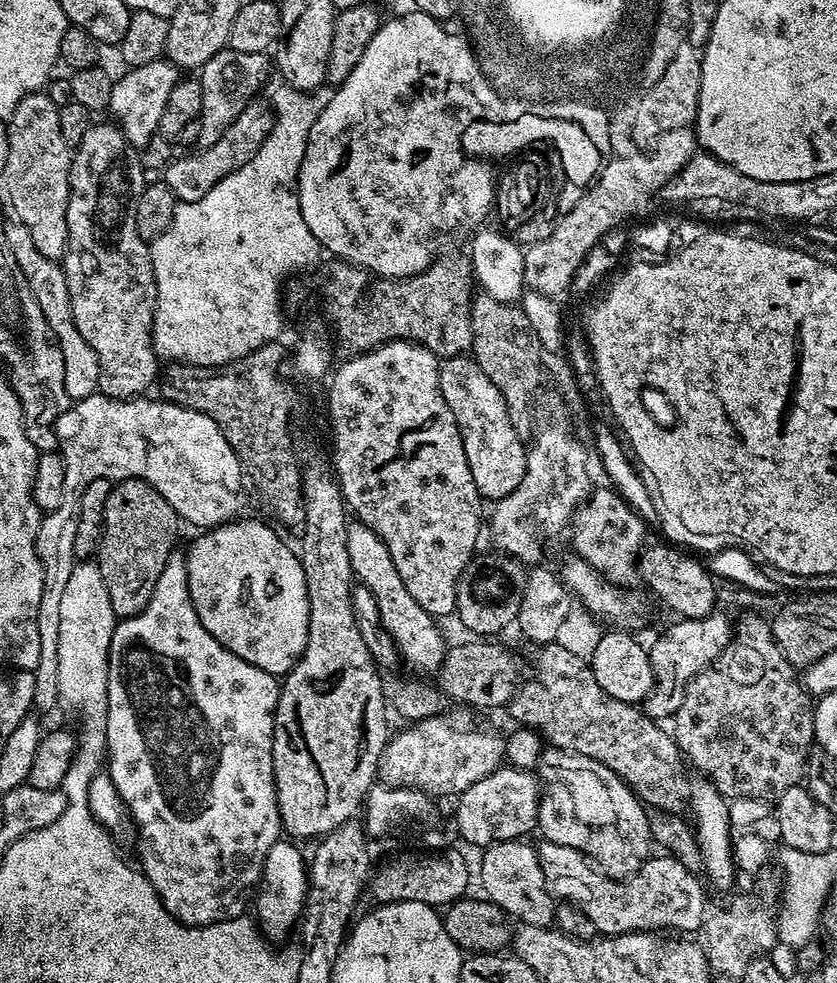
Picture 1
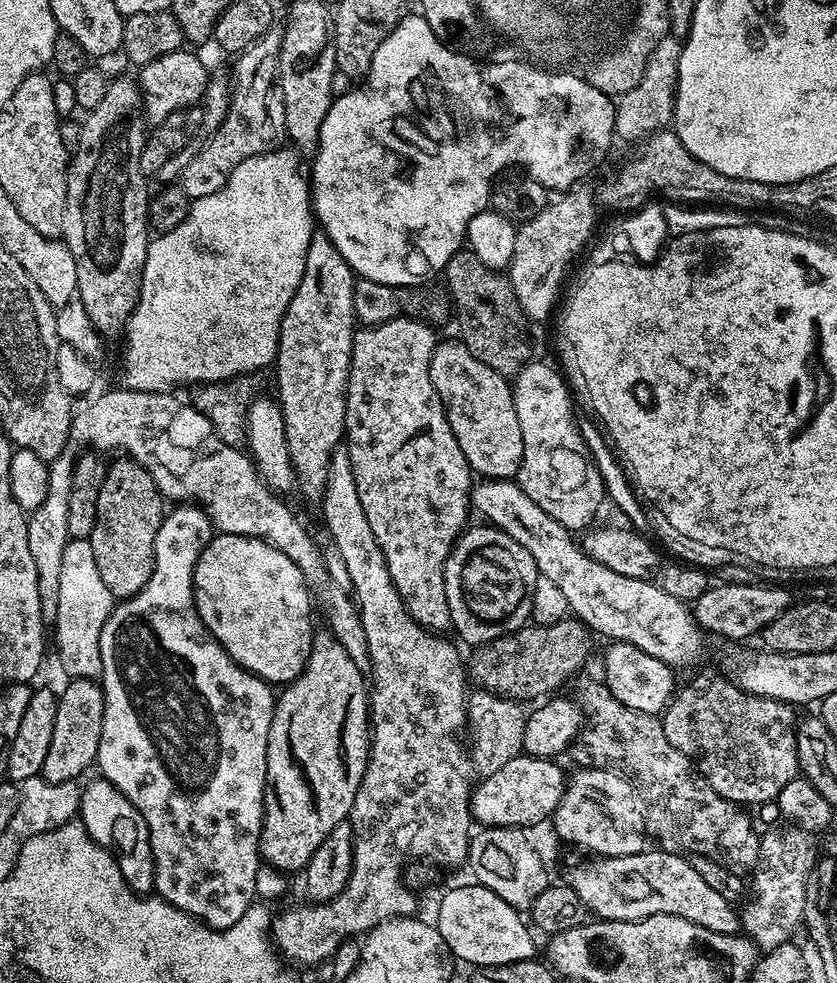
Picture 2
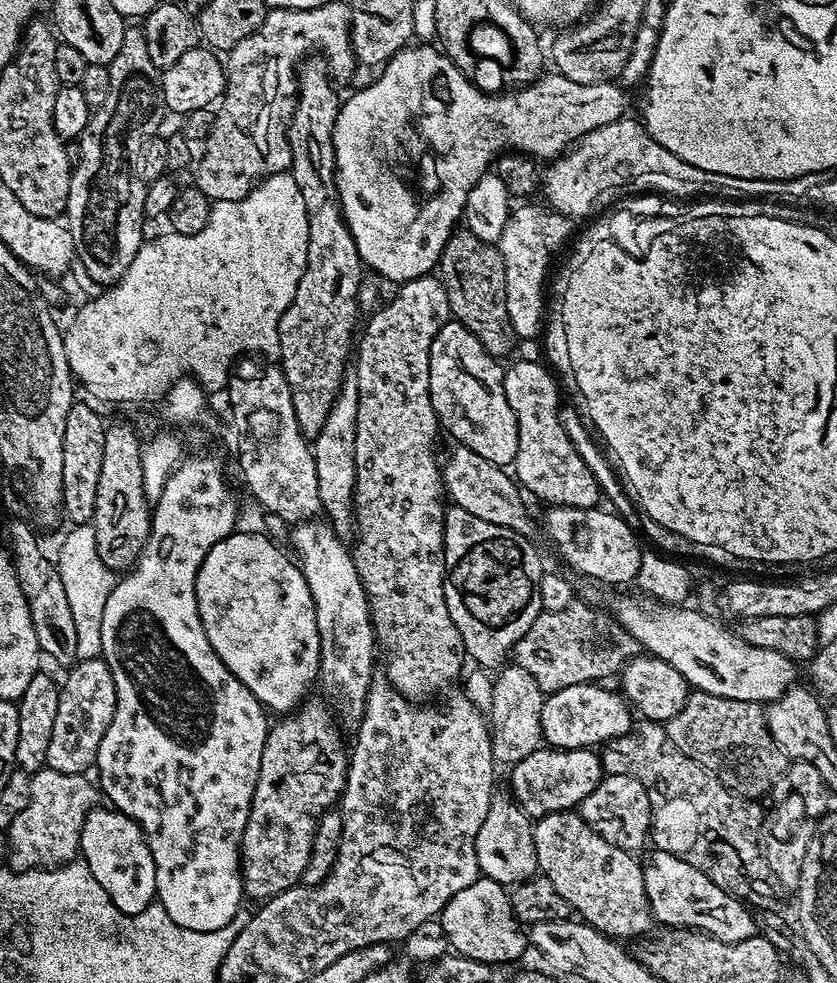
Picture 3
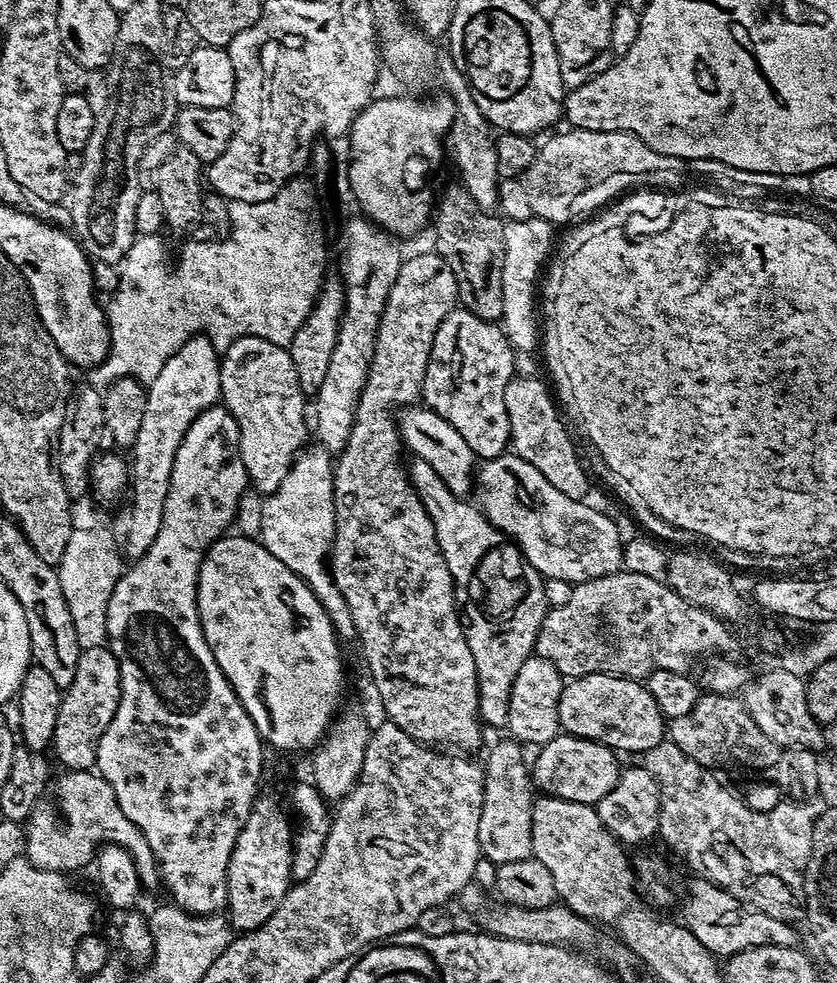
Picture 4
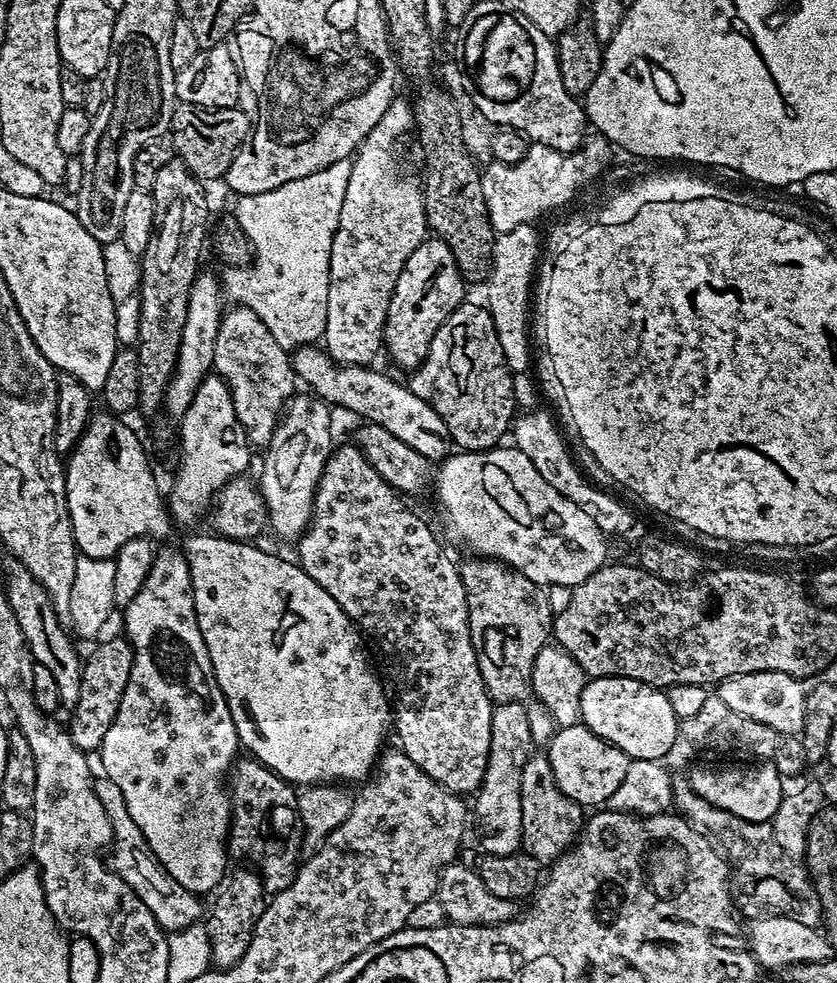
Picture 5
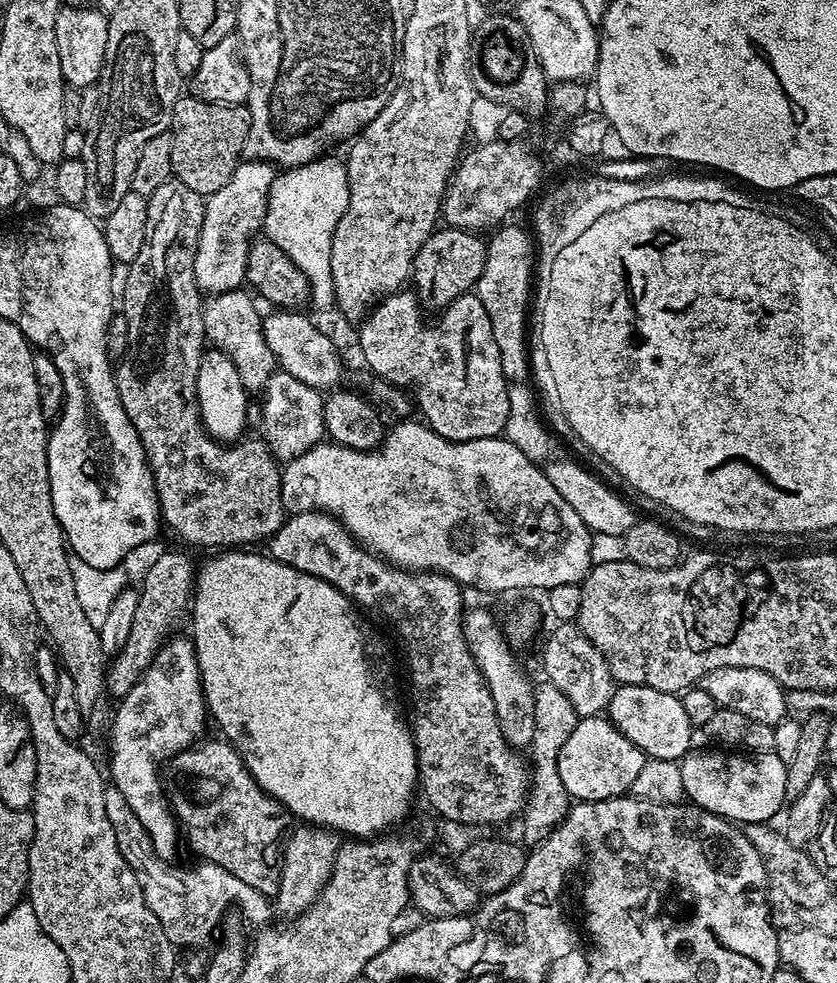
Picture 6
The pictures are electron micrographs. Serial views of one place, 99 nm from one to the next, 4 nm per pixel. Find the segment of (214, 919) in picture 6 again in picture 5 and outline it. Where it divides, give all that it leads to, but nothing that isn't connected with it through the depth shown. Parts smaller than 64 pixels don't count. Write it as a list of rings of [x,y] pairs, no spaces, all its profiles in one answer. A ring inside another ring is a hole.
[[[106,778],[95,781],[96,797],[100,800],[106,810],[106,814],[112,823],[112,860],[110,856],[110,867],[117,876],[122,878],[142,898],[146,910],[154,914],[158,926],[164,929],[165,933],[171,934],[181,932],[184,928],[189,928],[192,924],[201,923],[202,908],[200,912],[201,897],[195,892],[186,890],[166,874],[166,870],[158,862],[158,858],[150,850],[142,830],[138,830],[138,825],[134,823],[134,818],[130,818],[130,810],[126,810],[126,798],[122,798],[122,790],[114,786]]]

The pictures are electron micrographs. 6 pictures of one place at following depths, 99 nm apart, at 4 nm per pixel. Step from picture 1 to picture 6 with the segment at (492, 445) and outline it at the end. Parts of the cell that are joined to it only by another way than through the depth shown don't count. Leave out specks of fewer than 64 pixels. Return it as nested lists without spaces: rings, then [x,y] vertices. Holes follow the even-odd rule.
[[[397,290],[381,299],[379,303],[373,307],[372,311],[364,317],[360,328],[360,352],[364,355],[364,360],[368,363],[368,368],[374,375],[380,376],[379,378],[383,383],[393,385],[401,390],[410,391],[411,399],[420,407],[423,423],[427,424],[433,432],[436,432],[442,438],[453,440],[454,442],[470,442],[471,440],[491,440],[499,437],[503,433],[506,426],[506,418],[510,414],[510,398],[508,397],[509,380],[502,374],[502,358],[498,358],[498,346],[494,342],[494,330],[490,330],[490,314],[486,314],[486,306],[482,306],[480,297],[475,294],[460,296],[454,303],[448,305],[439,313],[440,321],[437,324],[432,324],[428,328],[428,324],[424,321],[425,313],[422,311],[422,305],[416,298],[415,291]]]

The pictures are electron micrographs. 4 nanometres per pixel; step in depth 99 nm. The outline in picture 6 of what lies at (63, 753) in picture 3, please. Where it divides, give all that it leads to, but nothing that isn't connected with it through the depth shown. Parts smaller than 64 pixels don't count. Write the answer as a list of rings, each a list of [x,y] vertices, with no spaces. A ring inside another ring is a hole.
[[[164,552],[149,566],[144,581],[138,584],[138,611],[134,614],[130,635],[126,637],[126,646],[122,646],[122,650],[111,657],[106,668],[106,692],[109,697],[119,698],[126,695],[134,682],[142,678],[165,640],[177,631],[176,623],[183,616],[185,619],[189,611],[197,571],[197,565],[192,565],[191,558],[184,552]]]

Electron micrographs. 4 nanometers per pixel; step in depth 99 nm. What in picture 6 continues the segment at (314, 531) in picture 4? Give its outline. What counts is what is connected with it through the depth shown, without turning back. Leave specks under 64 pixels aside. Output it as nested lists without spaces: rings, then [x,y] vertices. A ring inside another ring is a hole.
[[[278,370],[262,390],[264,433],[262,439],[277,461],[287,462],[325,439],[324,396],[321,389],[306,386],[283,370]]]

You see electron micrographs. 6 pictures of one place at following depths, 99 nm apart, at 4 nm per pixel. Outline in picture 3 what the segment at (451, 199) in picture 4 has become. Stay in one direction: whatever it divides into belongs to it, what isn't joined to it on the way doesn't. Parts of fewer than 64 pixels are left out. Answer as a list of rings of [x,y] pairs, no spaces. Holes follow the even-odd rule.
[[[457,230],[442,250],[438,276],[444,281],[454,319],[466,326],[491,356],[511,357],[518,337],[510,322],[510,310],[506,310],[506,266],[499,247],[482,242],[482,238],[470,231]]]

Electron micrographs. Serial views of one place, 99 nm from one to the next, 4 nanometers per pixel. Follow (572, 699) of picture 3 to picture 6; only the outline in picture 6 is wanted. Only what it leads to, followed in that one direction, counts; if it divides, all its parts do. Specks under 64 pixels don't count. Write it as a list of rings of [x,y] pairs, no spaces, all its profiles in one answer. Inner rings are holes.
[[[621,684],[612,693],[606,716],[622,735],[643,750],[645,757],[679,761],[693,747],[694,729],[690,718],[686,718],[686,710],[682,710],[677,693],[654,690],[650,686]]]

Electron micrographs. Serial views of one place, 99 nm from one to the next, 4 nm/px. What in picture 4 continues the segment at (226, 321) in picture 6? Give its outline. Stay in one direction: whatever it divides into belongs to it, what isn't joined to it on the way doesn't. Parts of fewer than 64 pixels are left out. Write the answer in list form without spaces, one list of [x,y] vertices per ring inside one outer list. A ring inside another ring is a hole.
[[[238,338],[220,358],[220,400],[234,422],[238,422],[238,448],[242,466],[246,466],[249,485],[253,489],[256,487],[260,494],[278,490],[278,486],[282,486],[282,478],[286,478],[297,456],[310,440],[310,424],[304,421],[306,393],[300,389],[298,370],[294,370],[294,358],[288,349],[266,342],[266,338]]]

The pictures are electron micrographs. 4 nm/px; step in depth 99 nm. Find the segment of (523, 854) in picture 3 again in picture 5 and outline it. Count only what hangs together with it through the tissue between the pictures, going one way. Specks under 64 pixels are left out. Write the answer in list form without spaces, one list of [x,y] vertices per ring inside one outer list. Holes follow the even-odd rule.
[[[523,703],[500,704],[492,709],[490,726],[490,758],[486,766],[484,781],[475,793],[474,824],[480,831],[478,848],[487,855],[514,855],[522,848],[522,806],[525,797],[520,797],[524,788],[524,767],[528,755],[534,749],[532,729],[534,721],[528,717]]]

